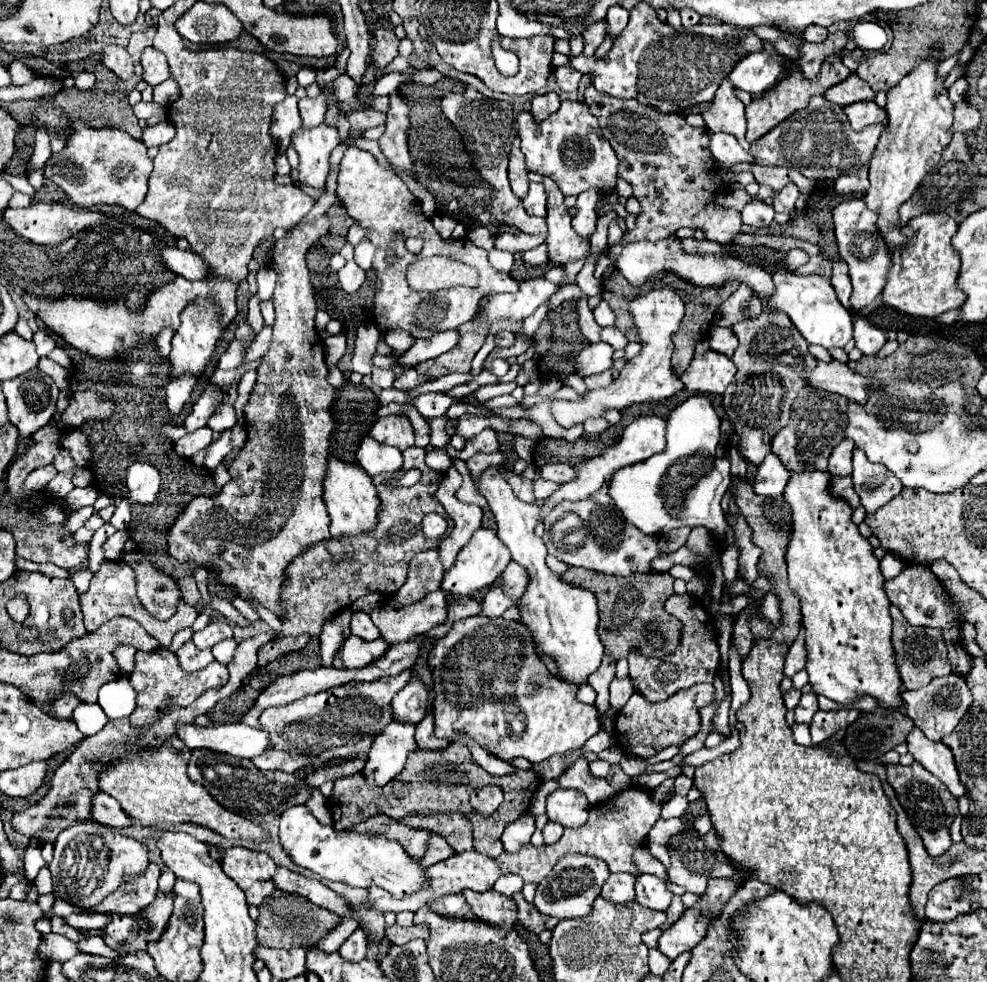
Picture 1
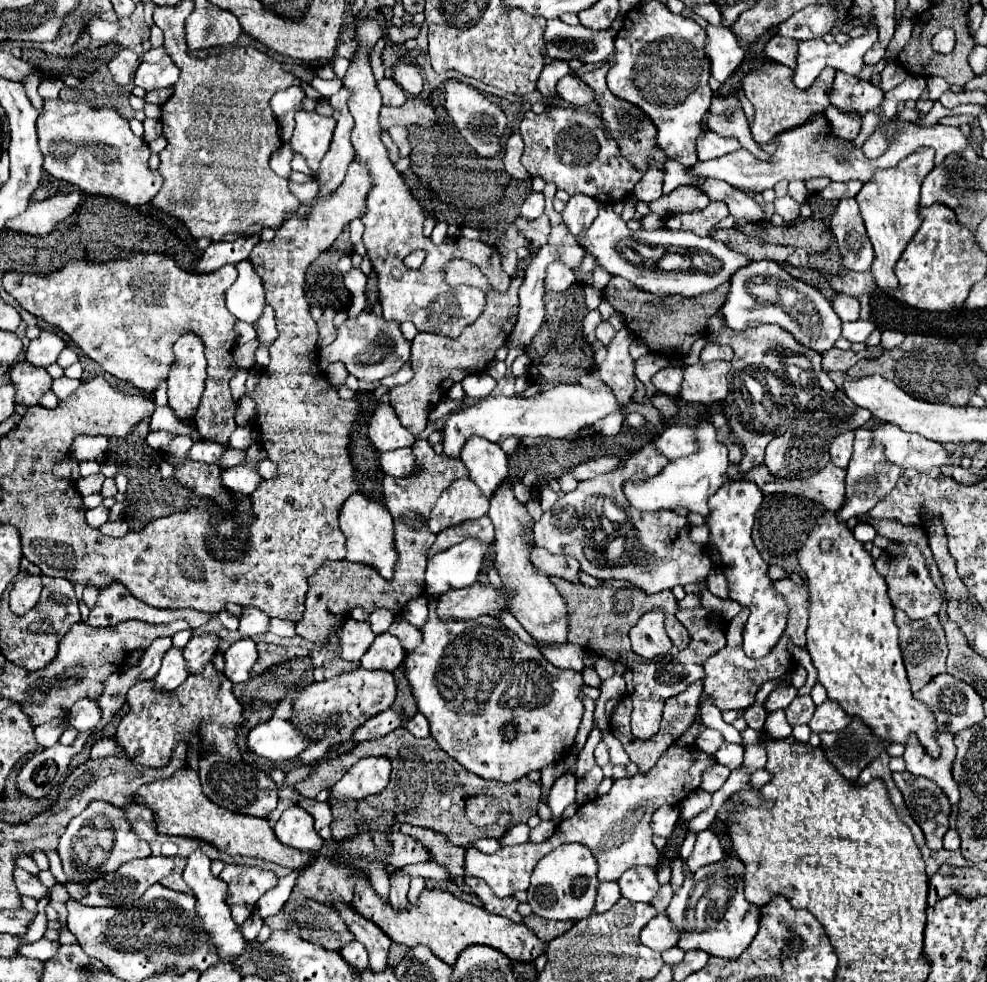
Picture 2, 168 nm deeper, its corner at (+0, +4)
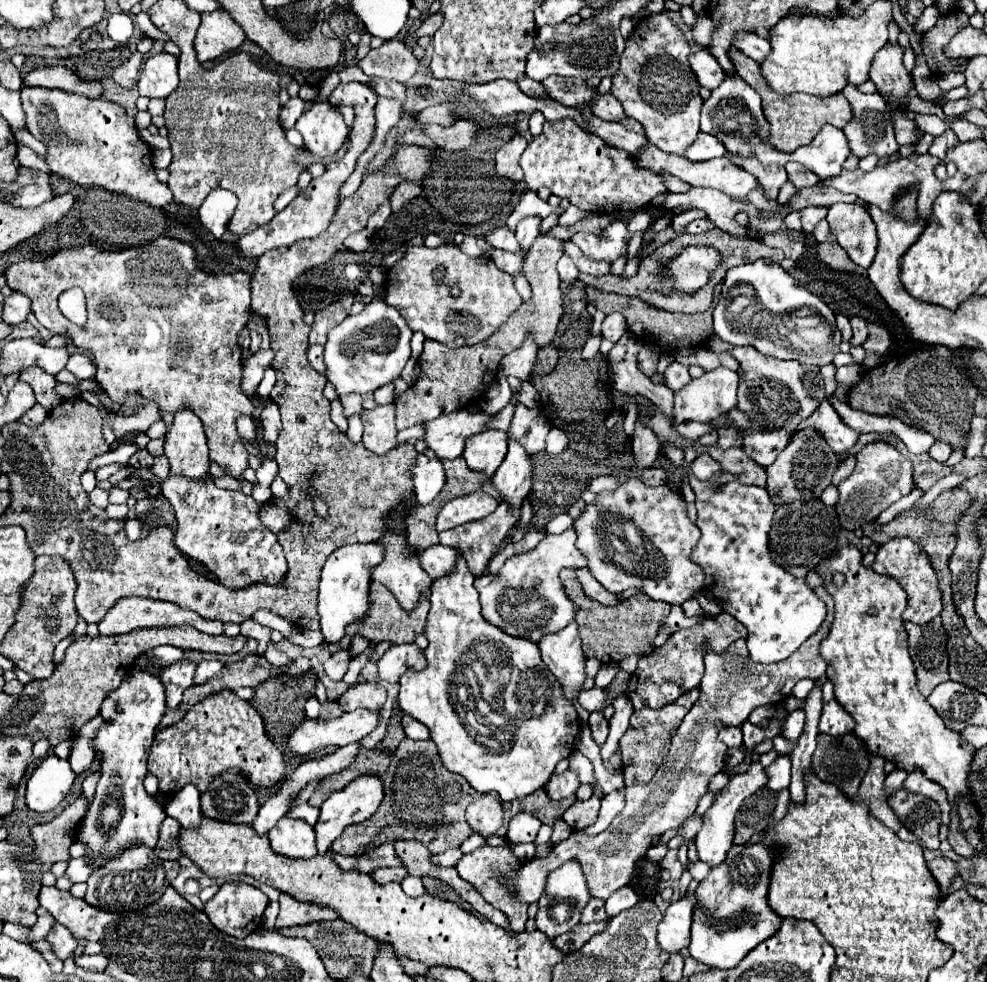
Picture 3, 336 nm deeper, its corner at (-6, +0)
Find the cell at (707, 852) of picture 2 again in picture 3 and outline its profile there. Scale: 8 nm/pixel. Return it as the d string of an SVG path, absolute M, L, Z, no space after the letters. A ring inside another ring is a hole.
M753 762L751 768L745 774L733 776L725 784L725 788L715 796L711 808L703 816L703 826L697 832L697 836L695 836L695 846L697 846L697 854L699 854L701 862L705 862L709 866L717 866L717 864L721 864L725 860L725 856L727 856L727 852L729 852L729 848L733 844L733 818L735 818L735 812L739 810L741 802L747 796L751 796L755 790L763 788L767 780L769 780L769 776L767 776L765 768L759 762Z

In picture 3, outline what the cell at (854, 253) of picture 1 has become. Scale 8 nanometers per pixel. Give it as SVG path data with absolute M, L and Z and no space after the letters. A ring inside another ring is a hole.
M833 204L827 222L847 256L861 268L869 268L877 248L875 222L869 212L857 204Z

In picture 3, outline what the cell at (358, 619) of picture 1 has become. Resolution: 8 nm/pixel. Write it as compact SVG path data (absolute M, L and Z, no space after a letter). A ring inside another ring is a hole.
M337 650L335 654L331 654L331 658L323 664L323 670L325 674L331 678L331 680L341 680L347 672L347 666L351 662L351 654L349 650Z

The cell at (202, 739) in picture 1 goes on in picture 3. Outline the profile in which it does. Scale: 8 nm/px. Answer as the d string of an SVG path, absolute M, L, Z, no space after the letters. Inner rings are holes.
M345 712L341 718L331 720L303 720L289 736L289 748L293 754L305 756L317 748L341 748L361 740L377 728L381 720L379 712Z

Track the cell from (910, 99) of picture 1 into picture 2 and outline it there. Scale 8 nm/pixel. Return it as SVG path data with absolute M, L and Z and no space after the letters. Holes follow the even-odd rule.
M919 148L911 152L905 160L901 160L893 168L879 168L873 174L873 180L869 184L863 184L861 192L855 196L861 216L865 220L867 234L871 238L873 250L875 250L875 262L871 266L871 274L877 280L879 288L895 288L897 278L893 274L893 268L897 260L901 258L903 250L907 248L909 240L921 226L921 218L917 214L919 210L919 190L925 180L925 176L935 168L933 164L935 152L933 148Z

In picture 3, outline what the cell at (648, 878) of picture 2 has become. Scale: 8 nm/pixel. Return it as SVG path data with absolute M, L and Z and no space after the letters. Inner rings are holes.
M623 886L619 892L613 892L607 900L605 900L605 912L609 918L613 918L615 914L629 910L631 906L635 906L639 902L639 894L631 888L631 886Z

